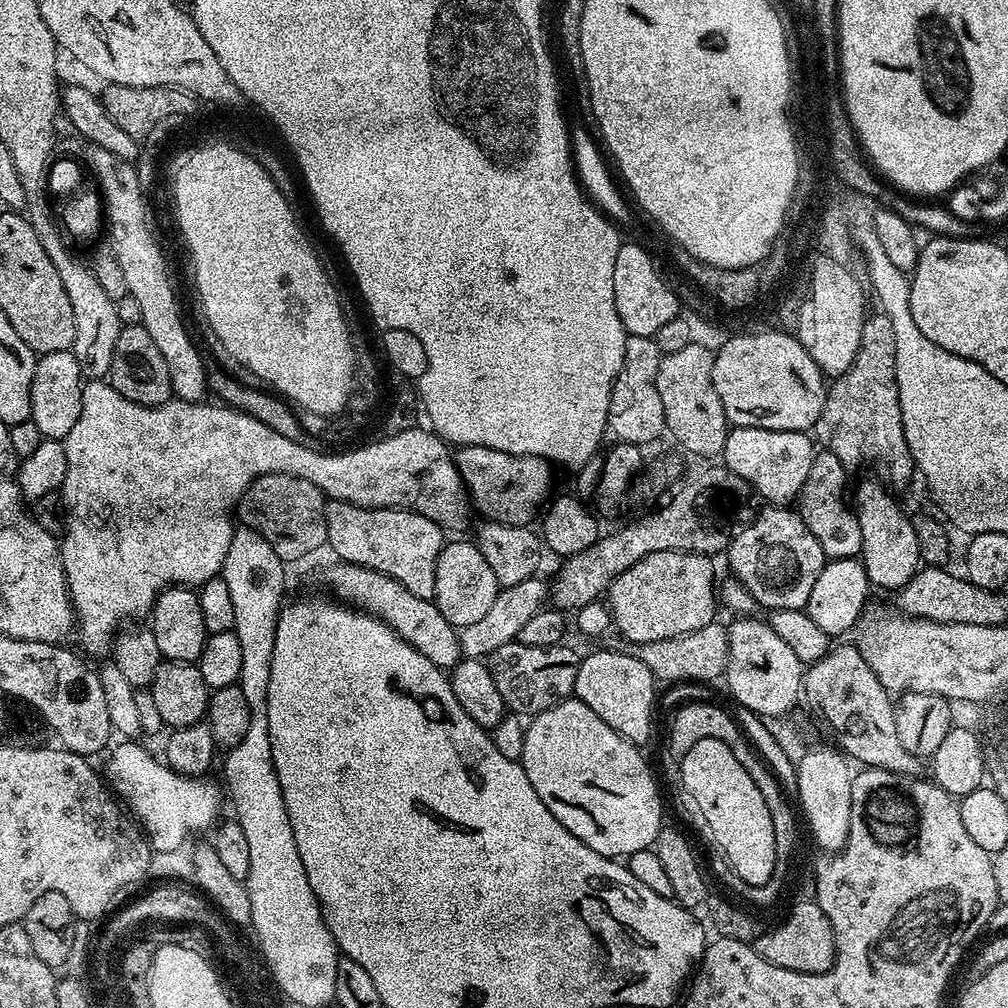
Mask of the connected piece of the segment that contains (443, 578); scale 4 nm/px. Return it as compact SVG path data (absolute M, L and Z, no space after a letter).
M456 540L445 543L440 549L436 562L434 578L434 601L437 610L450 622L453 628L463 630L471 623L478 622L490 610L498 593L498 585L494 578L494 570L490 570L490 562L482 554L475 543L468 540Z

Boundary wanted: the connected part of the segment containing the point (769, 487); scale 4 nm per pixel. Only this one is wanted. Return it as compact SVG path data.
M733 427L724 443L722 464L732 475L740 476L751 491L753 488L762 499L768 500L764 502L784 506L795 501L804 488L814 455L812 444L814 440L808 432Z

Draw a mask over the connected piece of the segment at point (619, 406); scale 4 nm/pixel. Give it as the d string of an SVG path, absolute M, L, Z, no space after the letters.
M627 335L626 346L623 347L623 368L612 384L608 402L609 429L623 443L647 446L665 433L665 410L657 390L661 355L653 337Z

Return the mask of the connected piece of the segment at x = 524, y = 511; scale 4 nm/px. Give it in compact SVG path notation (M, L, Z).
M465 444L455 449L454 459L460 481L467 488L475 509L477 506L489 521L498 524L531 525L532 515L536 511L539 513L542 505L549 499L547 496L550 464L541 456L515 456L486 446Z

